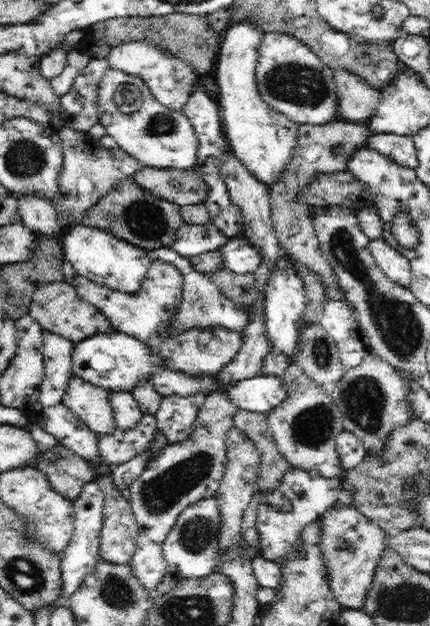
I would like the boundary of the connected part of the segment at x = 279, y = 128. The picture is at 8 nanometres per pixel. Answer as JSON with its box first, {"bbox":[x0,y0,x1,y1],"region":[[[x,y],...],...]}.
{"bbox":[215,20,298,186],"region":[[[252,20],[230,23],[223,32],[215,71],[218,86],[217,103],[222,118],[224,135],[241,163],[270,186],[280,178],[285,162],[293,154],[298,137],[298,124],[282,112],[271,108],[261,97],[256,85],[258,49],[263,32]]]}

